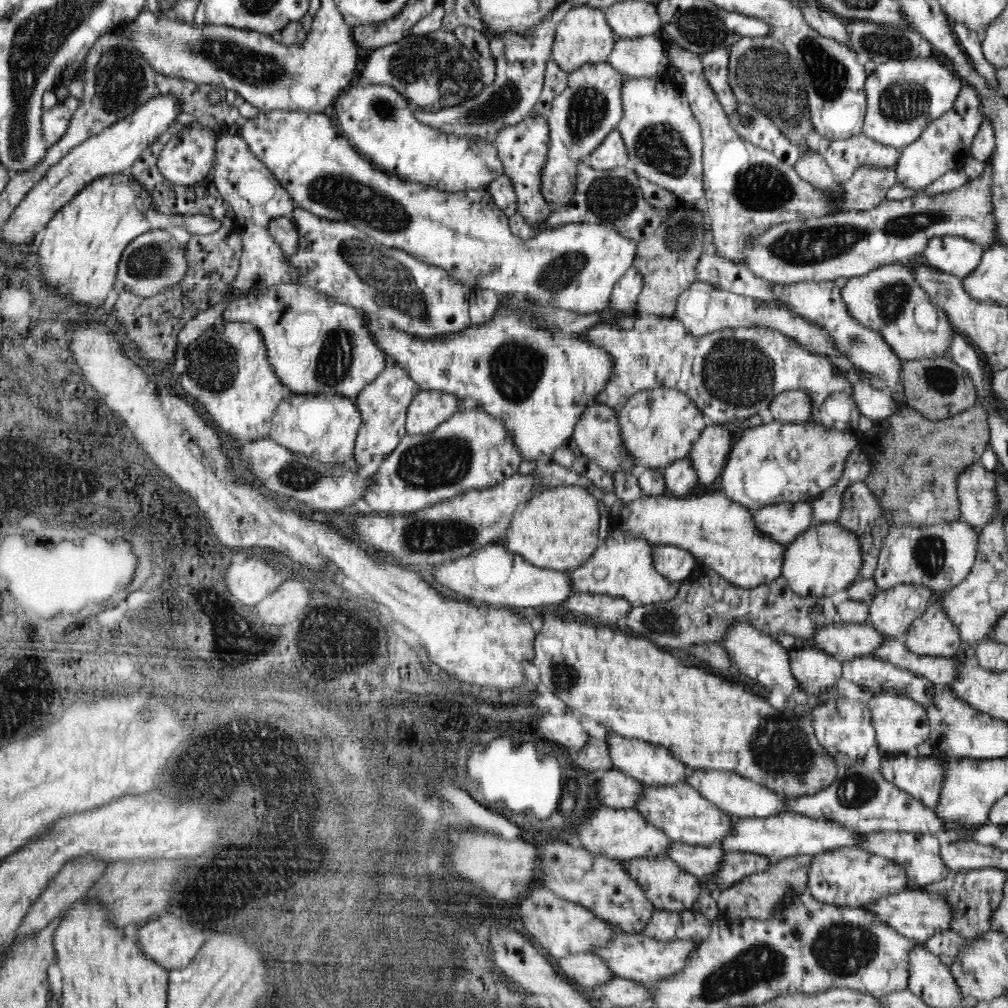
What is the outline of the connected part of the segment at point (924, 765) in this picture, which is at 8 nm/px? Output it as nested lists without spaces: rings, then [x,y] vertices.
[[[915,753],[886,755],[881,760],[881,773],[921,802],[926,808],[934,809],[942,790],[943,760],[938,757],[919,757]]]

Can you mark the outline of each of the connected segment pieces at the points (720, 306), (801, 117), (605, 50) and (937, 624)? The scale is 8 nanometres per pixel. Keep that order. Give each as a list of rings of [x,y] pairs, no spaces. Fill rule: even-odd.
[[[696,281],[690,285],[686,292],[683,292],[678,297],[677,308],[672,317],[682,323],[688,333],[696,337],[702,337],[725,328],[750,328],[756,326],[767,328],[768,330],[778,330],[780,334],[795,340],[811,354],[831,360],[835,365],[835,376],[842,376],[847,379],[847,376],[855,372],[857,378],[861,381],[860,385],[871,385],[869,375],[860,371],[858,367],[854,367],[854,363],[850,362],[850,359],[846,359],[846,355],[842,355],[838,351],[838,346],[834,345],[834,339],[830,339],[828,331],[819,325],[806,321],[806,319],[794,314],[786,306],[782,306],[776,301],[762,302],[752,297],[745,297],[722,290],[710,282]]]
[[[772,36],[742,37],[730,46],[728,82],[739,102],[753,105],[765,114],[787,137],[802,150],[808,147],[808,136],[815,132],[810,120],[810,105],[804,89],[803,75],[786,52],[785,46]]]
[[[582,4],[582,6],[568,10],[566,16],[558,22],[551,58],[558,63],[562,70],[570,73],[580,66],[607,62],[616,40],[617,35],[610,28],[604,9]]]
[[[930,604],[906,630],[906,649],[918,656],[948,658],[960,648],[960,633],[939,606]]]

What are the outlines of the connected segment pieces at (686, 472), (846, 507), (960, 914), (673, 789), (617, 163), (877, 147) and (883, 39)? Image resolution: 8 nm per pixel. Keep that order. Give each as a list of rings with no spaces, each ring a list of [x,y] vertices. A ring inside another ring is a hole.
[[[689,456],[668,466],[663,470],[663,475],[666,489],[672,496],[691,496],[699,483],[698,474],[695,473]]]
[[[858,481],[848,486],[848,490],[842,494],[842,512],[838,516],[838,525],[856,534],[860,541],[860,551],[862,551],[862,568],[858,570],[857,579],[873,578],[874,566],[878,562],[878,556],[882,548],[882,541],[888,534],[890,521],[882,517],[882,509],[878,506],[878,501],[874,498],[874,493],[870,492],[870,487],[865,482]]]
[[[978,868],[957,872],[952,877],[947,877],[942,882],[936,882],[926,887],[920,887],[916,882],[909,882],[907,889],[924,890],[936,897],[948,899],[952,907],[952,920],[950,929],[964,938],[974,939],[991,930],[990,914],[998,908],[1002,900],[1003,887],[1006,885],[1007,872],[998,868]]]
[[[680,782],[668,786],[644,785],[638,800],[634,809],[643,817],[643,820],[662,830],[673,842],[695,846],[720,844],[731,827],[735,826],[734,820],[738,820],[730,814],[724,814],[723,810],[712,805],[687,783]]]
[[[617,129],[609,136],[606,136],[596,150],[590,152],[586,163],[593,169],[598,169],[599,171],[609,171],[624,165],[629,165],[626,145]]]
[[[862,133],[846,140],[822,137],[818,152],[840,181],[849,179],[852,172],[864,164],[897,166],[901,154],[899,149],[881,145]]]
[[[852,21],[847,24],[849,31],[849,47],[858,54],[864,54],[868,60],[884,64],[893,60],[908,60],[916,57],[934,56],[933,46],[916,31],[893,26],[890,23],[872,23],[868,21]]]

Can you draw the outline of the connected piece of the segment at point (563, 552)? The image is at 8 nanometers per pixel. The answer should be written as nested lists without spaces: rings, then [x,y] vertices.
[[[582,484],[546,488],[534,494],[529,501],[518,507],[518,510],[512,515],[506,533],[507,549],[512,553],[519,554],[526,562],[539,569],[570,572],[577,569],[580,565],[584,565],[595,553],[598,545],[601,544],[599,538],[601,515],[598,508],[598,500]]]

